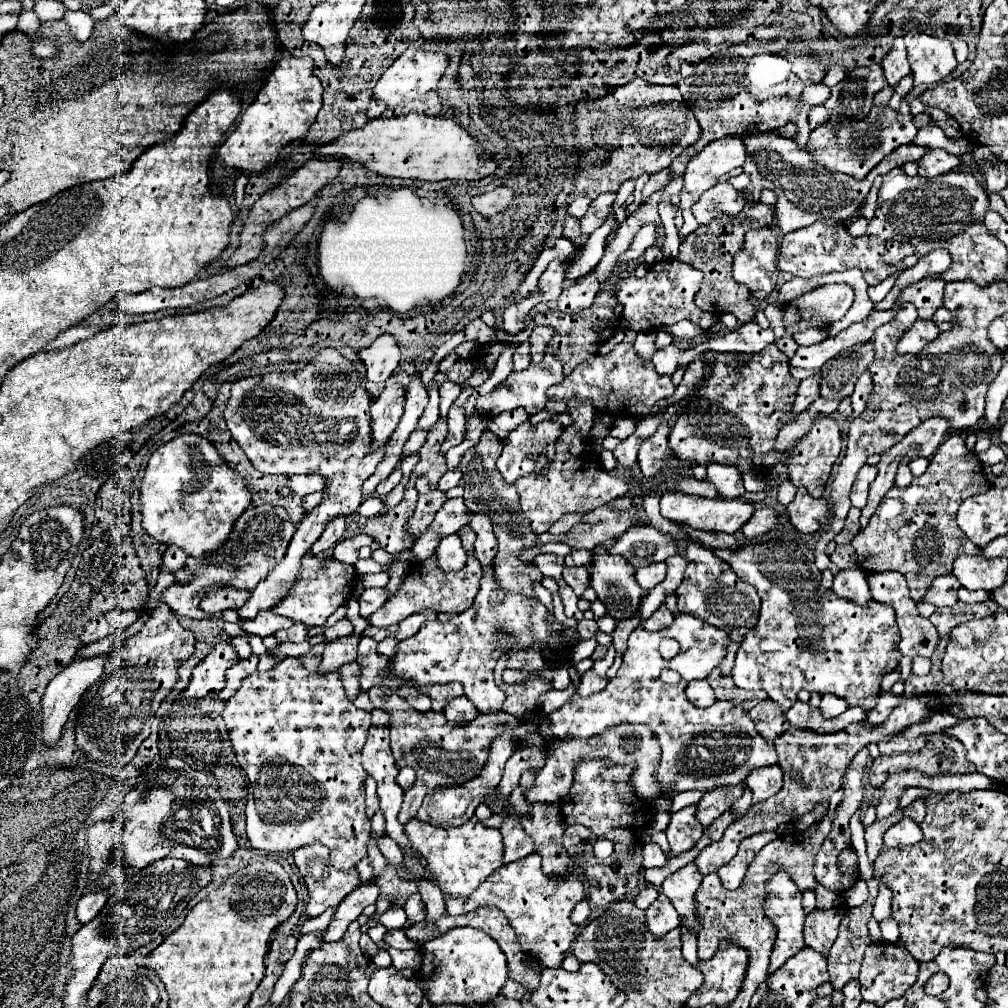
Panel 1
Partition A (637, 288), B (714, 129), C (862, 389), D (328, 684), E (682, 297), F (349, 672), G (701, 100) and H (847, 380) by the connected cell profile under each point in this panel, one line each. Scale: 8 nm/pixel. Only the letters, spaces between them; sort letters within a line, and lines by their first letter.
A E
B G
C
D
F
H

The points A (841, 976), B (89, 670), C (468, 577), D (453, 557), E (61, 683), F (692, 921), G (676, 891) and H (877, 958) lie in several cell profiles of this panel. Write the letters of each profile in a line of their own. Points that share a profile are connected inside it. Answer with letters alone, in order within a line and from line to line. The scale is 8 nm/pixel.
A
B E
C
D
F G
H

